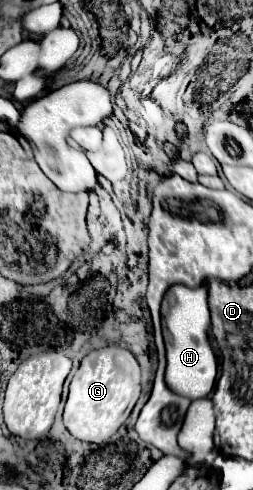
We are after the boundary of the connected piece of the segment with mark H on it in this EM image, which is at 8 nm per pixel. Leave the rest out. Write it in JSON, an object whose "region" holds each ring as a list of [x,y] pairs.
{"region":[[[175,284],[167,290],[161,306],[161,324],[163,338],[167,348],[167,370],[165,384],[189,400],[205,398],[211,394],[217,378],[217,358],[209,344],[209,306],[207,306],[207,288],[189,288]]]}

